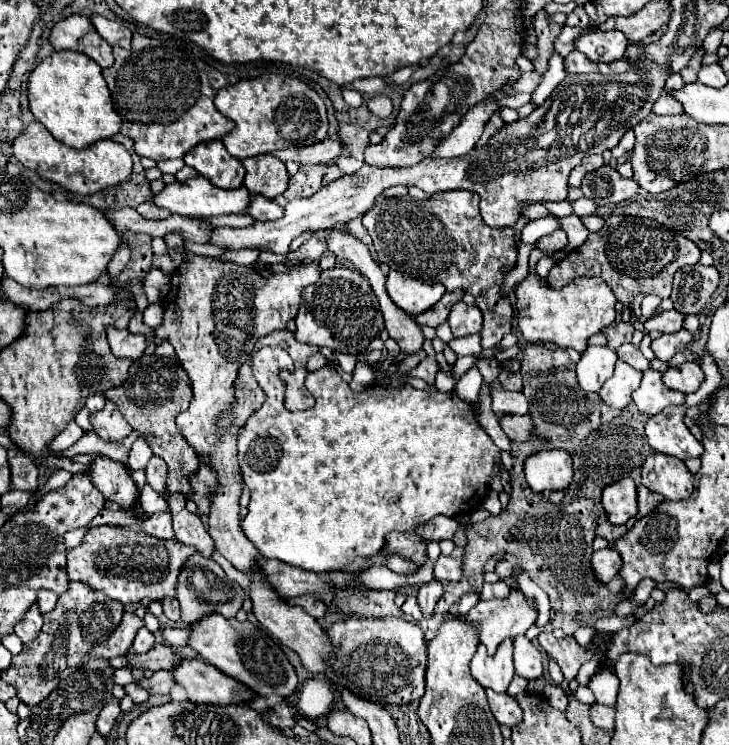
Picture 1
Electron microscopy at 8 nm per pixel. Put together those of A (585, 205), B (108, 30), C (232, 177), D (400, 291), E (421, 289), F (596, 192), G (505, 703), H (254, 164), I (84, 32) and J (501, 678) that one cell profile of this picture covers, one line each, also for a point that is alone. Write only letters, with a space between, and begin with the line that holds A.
A
B
C
D E
F
G
H
I
J

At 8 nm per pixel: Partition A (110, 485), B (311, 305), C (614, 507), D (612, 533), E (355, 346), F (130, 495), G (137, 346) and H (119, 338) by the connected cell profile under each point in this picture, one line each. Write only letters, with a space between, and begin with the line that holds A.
A F
B E
C
D
G H

